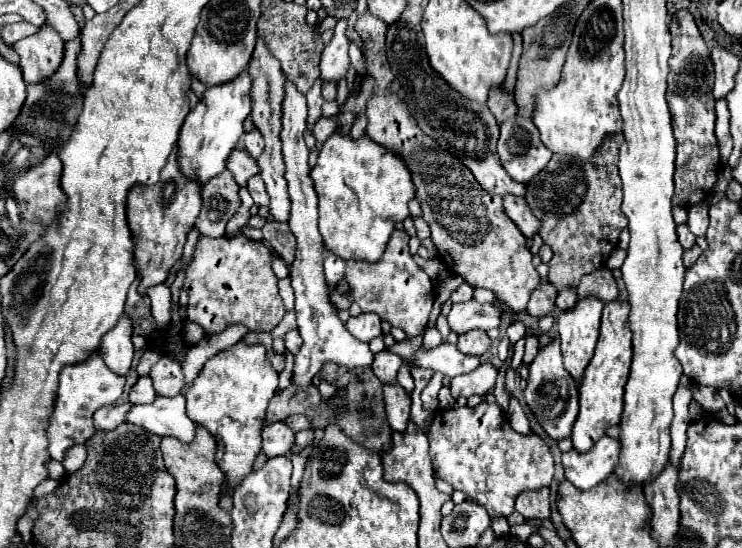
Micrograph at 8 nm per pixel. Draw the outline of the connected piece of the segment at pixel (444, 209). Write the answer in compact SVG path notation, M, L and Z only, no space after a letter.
M370 13L356 21L356 31L368 47L368 73L376 79L374 95L366 109L366 133L372 141L396 151L408 165L416 197L422 207L422 217L432 229L432 241L438 249L438 257L444 261L448 271L464 277L464 281L472 287L492 289L514 313L520 313L526 309L530 293L540 285L540 275L532 265L532 253L526 247L526 237L504 213L502 197L488 195L460 159L444 151L416 125L416 119L408 113L406 103L388 93L386 87L392 81L392 71L384 51L386 29L388 25Z

